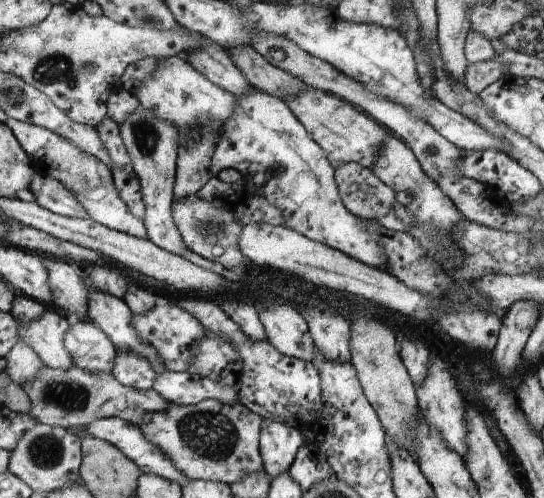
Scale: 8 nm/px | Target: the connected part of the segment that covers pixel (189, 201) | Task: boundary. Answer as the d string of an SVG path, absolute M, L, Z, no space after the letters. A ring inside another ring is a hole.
M193 194L190 197L174 201L174 221L179 227L186 246L202 257L219 262L224 268L236 268L242 271L245 255L240 246L244 226L228 210L220 209L207 199Z

